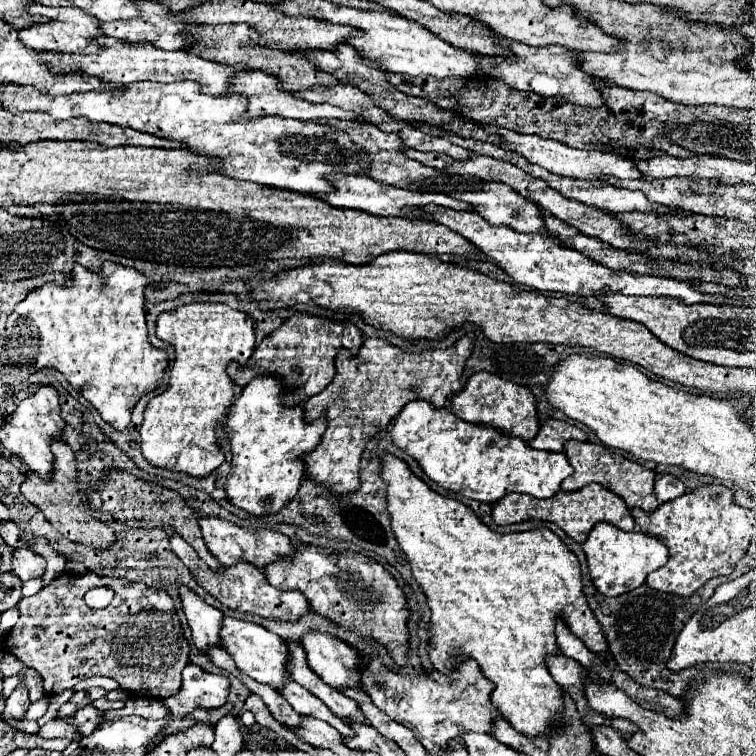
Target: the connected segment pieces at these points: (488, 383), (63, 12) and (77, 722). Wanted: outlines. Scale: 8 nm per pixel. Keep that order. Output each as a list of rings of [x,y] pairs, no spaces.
[[[488,372],[474,374],[466,388],[452,398],[450,410],[470,424],[484,424],[492,426],[504,434],[510,434],[514,438],[522,438],[524,442],[530,442],[538,434],[538,418],[536,418],[536,402],[528,388],[516,386],[514,382],[508,382],[504,378],[498,378]]]
[[[30,4],[28,14],[32,16],[44,16],[46,22],[32,24],[30,28],[18,30],[20,42],[28,46],[30,50],[54,50],[54,52],[72,52],[72,54],[96,54],[100,52],[98,46],[88,44],[90,38],[102,36],[98,28],[98,20],[94,16],[88,16],[84,10],[78,8],[46,8],[40,4]]]
[[[88,704],[88,706],[84,706],[82,710],[78,710],[76,714],[64,718],[64,720],[66,720],[68,724],[72,724],[72,726],[76,728],[76,732],[84,738],[84,736],[90,736],[90,734],[94,732],[94,728],[96,728],[100,716],[102,716],[102,712],[96,710],[92,704]]]

